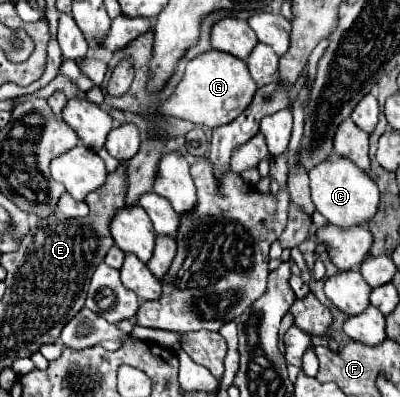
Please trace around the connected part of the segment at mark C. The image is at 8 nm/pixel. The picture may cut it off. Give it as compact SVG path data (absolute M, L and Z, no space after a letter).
M330 154L326 162L320 162L320 166L314 166L314 170L310 170L310 192L316 210L324 214L330 224L336 224L340 228L366 224L366 220L370 220L376 214L380 200L378 186L368 176L368 172L354 166L350 158L342 158L340 154Z

